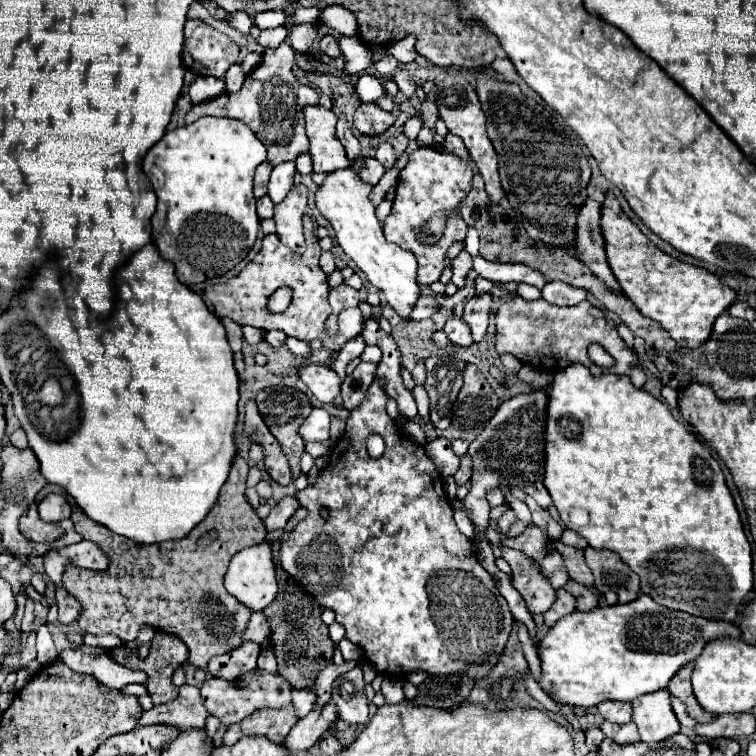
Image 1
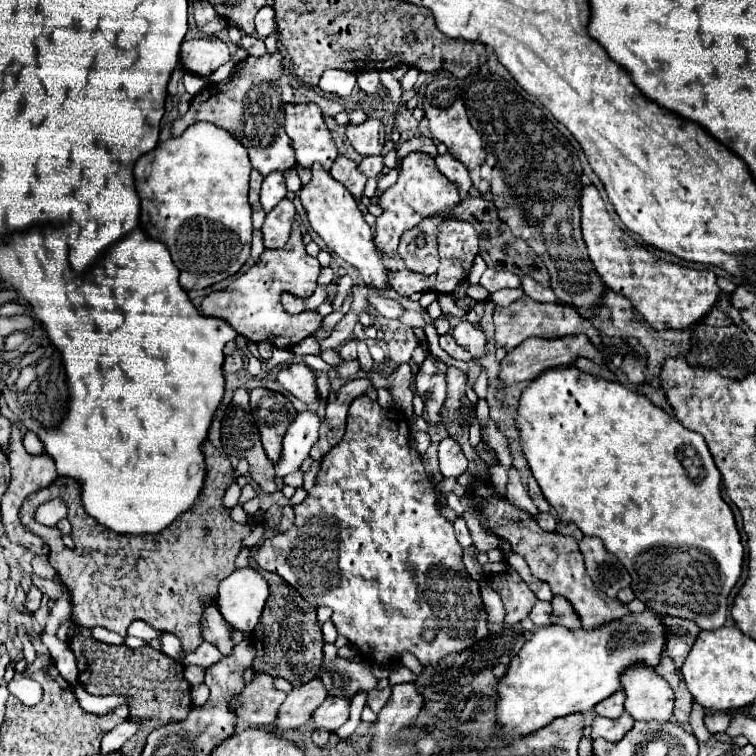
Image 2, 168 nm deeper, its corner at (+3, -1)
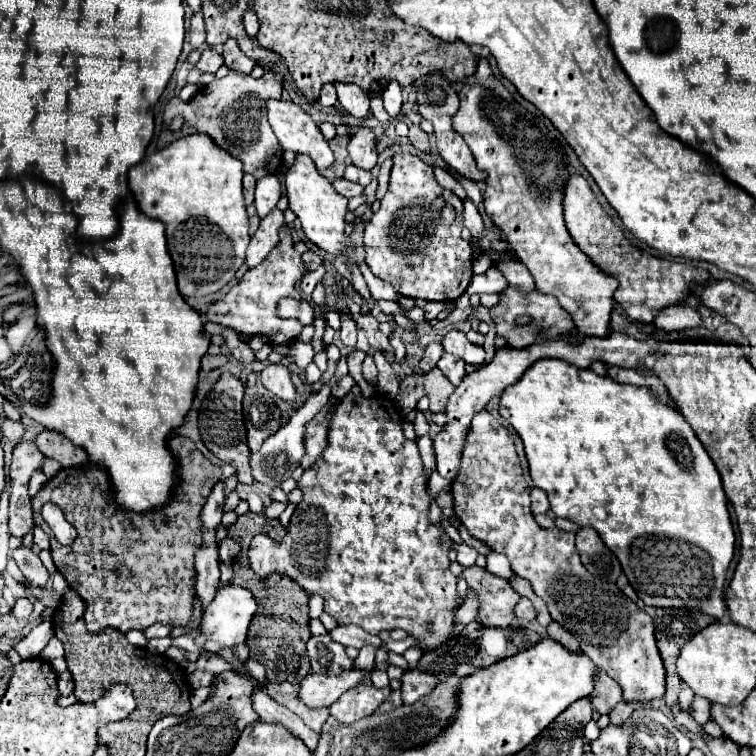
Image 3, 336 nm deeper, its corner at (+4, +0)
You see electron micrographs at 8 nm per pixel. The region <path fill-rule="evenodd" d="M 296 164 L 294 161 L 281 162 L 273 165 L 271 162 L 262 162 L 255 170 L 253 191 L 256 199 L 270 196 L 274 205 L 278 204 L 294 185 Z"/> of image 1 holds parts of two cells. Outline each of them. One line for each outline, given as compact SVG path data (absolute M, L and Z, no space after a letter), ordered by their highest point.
M267 161L262 162L262 164L257 166L253 180L253 191L256 199L267 195L267 187L268 182L270 181L272 169L274 169L274 165L271 162Z
M286 161L274 165L267 187L267 196L270 196L271 202L274 205L285 198L286 194L292 189L294 174L296 174L296 164L294 161Z

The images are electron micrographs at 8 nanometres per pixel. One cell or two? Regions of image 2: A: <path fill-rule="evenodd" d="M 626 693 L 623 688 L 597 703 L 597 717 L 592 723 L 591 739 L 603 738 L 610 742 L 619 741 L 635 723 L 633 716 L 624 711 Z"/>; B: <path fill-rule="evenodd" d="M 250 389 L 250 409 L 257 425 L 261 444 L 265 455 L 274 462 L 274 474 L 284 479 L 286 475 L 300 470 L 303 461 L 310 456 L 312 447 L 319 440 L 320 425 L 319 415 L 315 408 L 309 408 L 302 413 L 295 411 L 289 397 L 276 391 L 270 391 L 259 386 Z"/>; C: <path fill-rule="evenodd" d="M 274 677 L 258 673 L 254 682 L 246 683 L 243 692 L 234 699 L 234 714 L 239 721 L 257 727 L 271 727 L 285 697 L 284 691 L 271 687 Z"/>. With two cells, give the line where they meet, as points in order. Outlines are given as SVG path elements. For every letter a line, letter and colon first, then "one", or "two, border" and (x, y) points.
A: two, border (624, 711), (617, 718), (598, 716)
B: two, border (298, 413), (285, 427), (281, 435), (277, 460), (274, 462)
C: one

